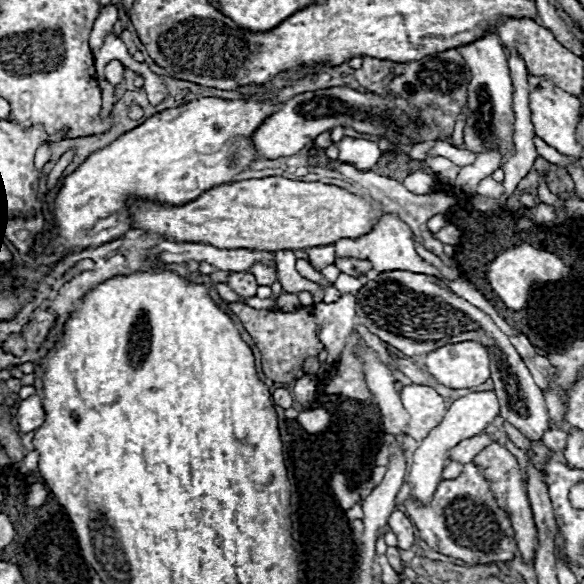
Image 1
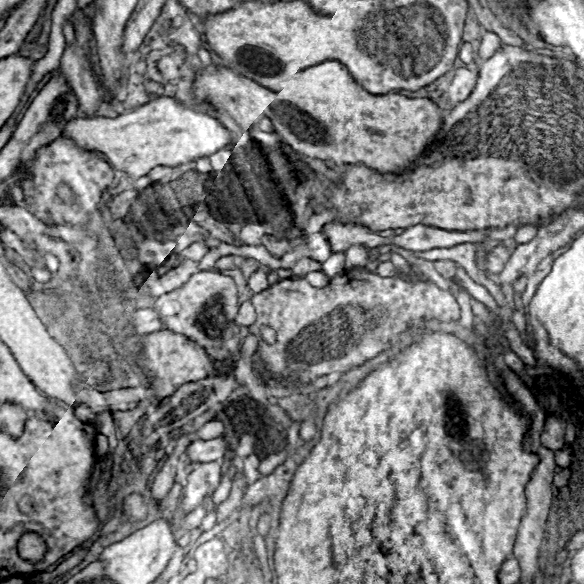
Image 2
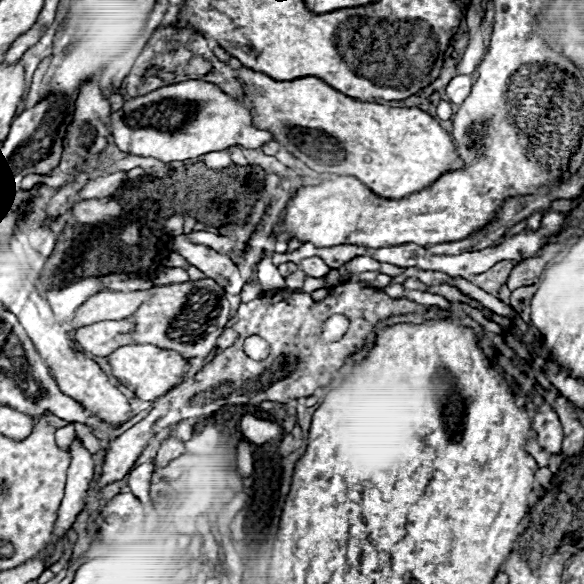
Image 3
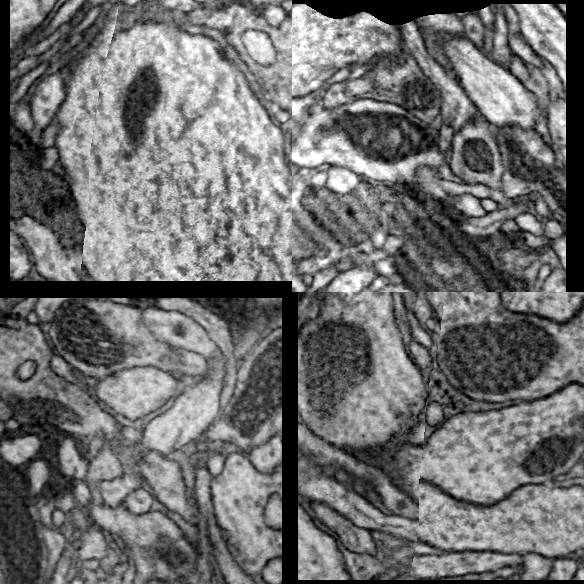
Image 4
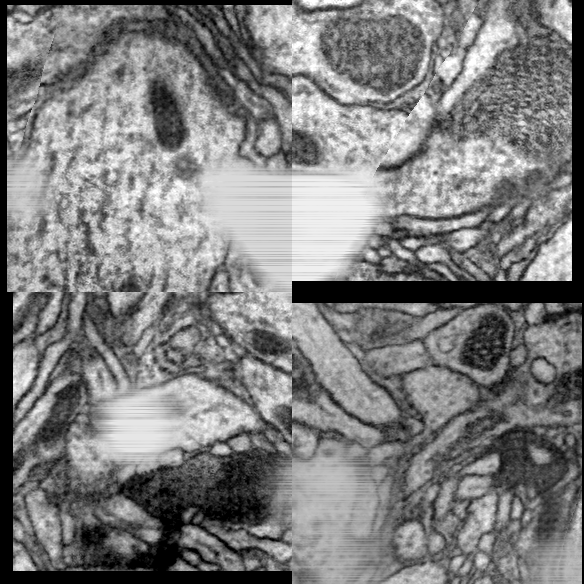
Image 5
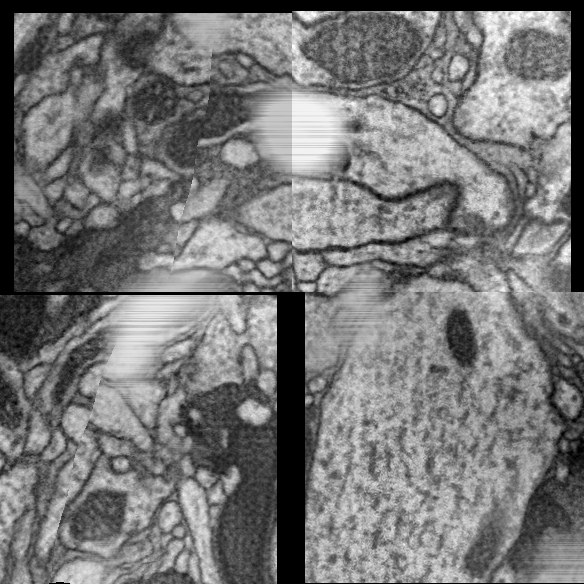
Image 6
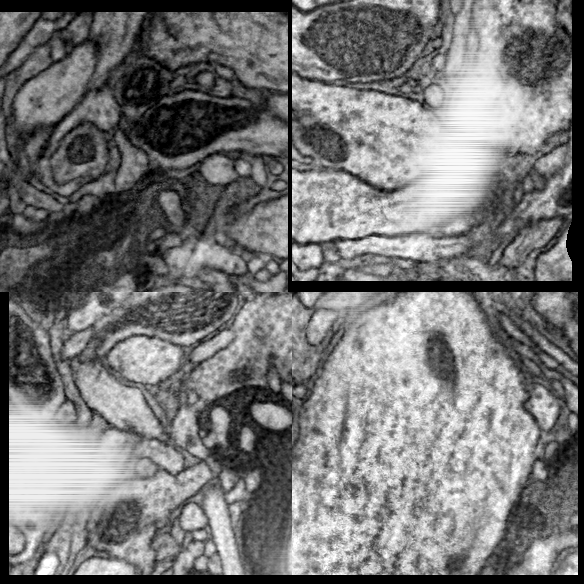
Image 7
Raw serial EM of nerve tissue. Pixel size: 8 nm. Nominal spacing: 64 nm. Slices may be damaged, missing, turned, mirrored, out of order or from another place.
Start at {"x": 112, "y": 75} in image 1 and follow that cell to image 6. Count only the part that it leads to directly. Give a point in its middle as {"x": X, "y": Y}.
{"x": 458, "y": 69}

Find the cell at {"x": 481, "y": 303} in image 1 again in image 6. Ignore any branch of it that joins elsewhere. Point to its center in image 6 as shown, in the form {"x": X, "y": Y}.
{"x": 215, "y": 245}

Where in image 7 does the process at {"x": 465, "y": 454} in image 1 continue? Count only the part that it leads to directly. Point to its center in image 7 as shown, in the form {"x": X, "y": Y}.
{"x": 170, "y": 459}

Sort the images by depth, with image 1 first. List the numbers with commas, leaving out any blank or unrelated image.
1, 6, 7, 4, 3, 5, 2

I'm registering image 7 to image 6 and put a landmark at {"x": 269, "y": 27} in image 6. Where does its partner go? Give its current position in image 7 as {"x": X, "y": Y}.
{"x": 249, "y": 40}

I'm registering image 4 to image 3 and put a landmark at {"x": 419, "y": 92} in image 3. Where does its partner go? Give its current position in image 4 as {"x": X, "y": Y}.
{"x": 460, "y": 397}

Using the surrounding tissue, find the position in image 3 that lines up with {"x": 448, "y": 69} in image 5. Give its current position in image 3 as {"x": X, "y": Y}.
{"x": 455, "y": 93}

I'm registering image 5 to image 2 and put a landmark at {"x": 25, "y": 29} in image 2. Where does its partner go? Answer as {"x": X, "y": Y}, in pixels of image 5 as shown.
{"x": 41, "y": 310}

